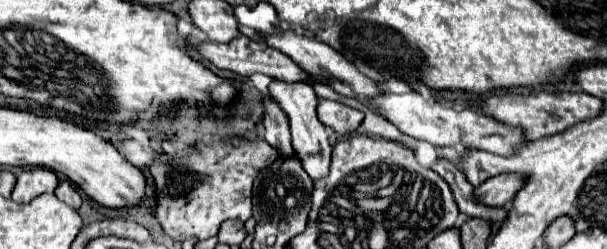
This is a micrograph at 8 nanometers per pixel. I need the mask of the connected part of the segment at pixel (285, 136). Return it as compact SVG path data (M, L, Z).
M265 98L265 140L279 152L281 158L291 158L293 148L291 148L291 134L289 134L289 120L285 112L269 98Z

